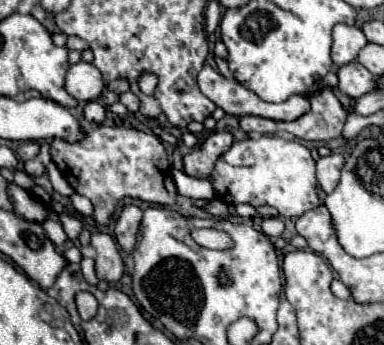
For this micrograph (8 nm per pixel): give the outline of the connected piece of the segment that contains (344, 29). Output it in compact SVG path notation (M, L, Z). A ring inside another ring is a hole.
M338 23L332 29L332 61L334 65L346 65L350 61L356 59L358 51L368 43L364 33L354 27L354 25L346 25L346 23Z

